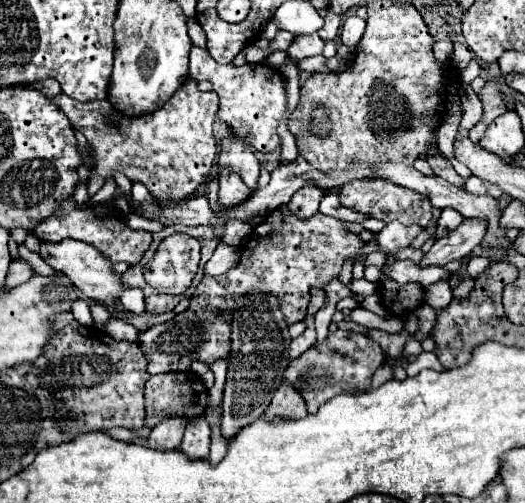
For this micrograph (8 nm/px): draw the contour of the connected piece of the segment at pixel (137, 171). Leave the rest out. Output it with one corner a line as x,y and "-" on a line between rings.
55,79
39,81
33,87
51,99
67,115
71,125
87,137
93,147
91,159
97,161
93,175
99,179
113,177
113,171
121,171
131,181
141,181
155,199
179,203
191,197
209,177
217,155
213,137
217,93
199,91
197,81
189,79
161,109
143,117
125,117
107,99
89,103
69,99

